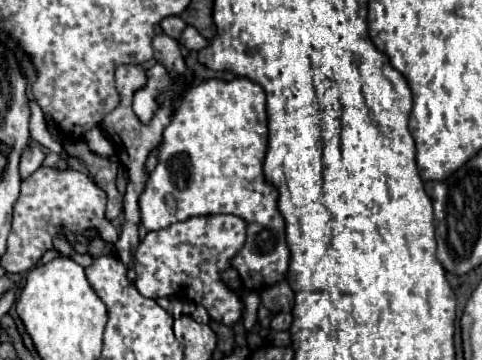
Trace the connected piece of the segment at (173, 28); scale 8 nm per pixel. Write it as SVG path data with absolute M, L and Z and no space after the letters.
M165 17L165 21L161 21L161 31L173 39L179 39L181 31L185 29L185 21L181 17Z

